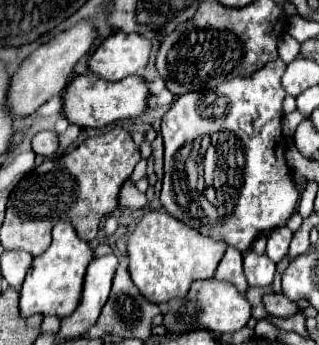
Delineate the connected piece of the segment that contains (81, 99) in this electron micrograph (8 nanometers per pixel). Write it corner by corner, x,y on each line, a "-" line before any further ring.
87,72
75,76
63,92
63,114
69,124
77,124
79,128
101,128
115,120
133,118
143,114
149,102
149,88
147,82
139,76
127,76
117,82
101,80
99,76

